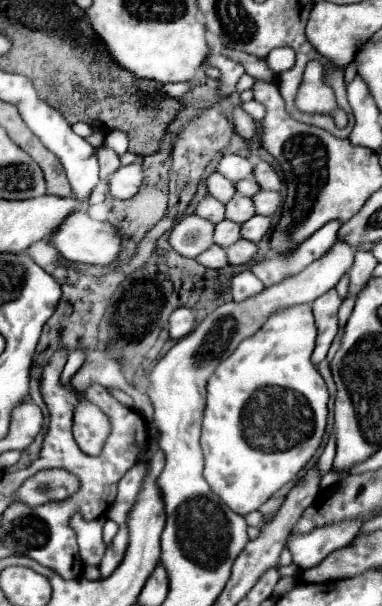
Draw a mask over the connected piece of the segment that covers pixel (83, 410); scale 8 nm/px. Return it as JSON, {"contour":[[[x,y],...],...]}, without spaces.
{"contour":[[[88,402],[76,406],[74,438],[86,454],[98,454],[104,440],[108,438],[108,432],[110,432],[110,424],[104,412],[100,412],[94,404]]]}

